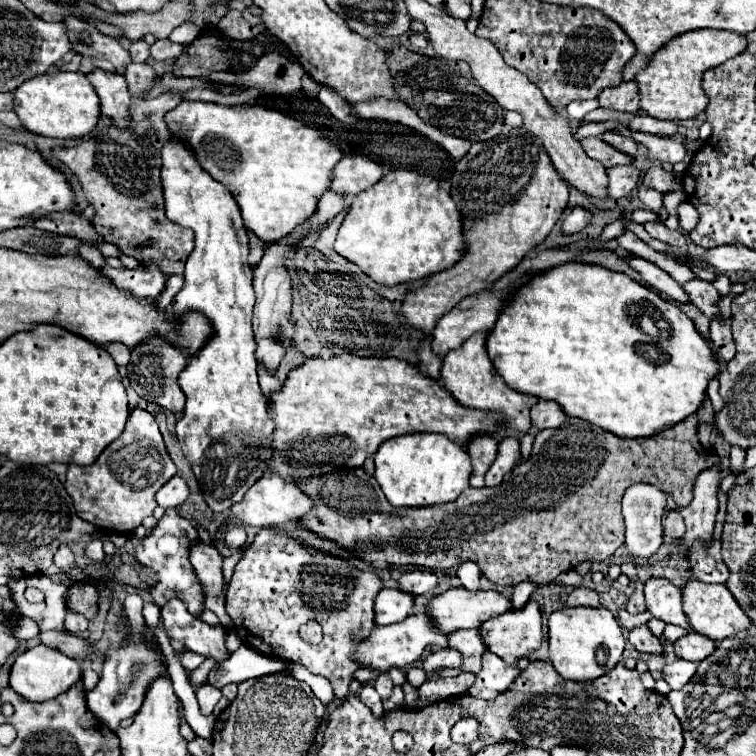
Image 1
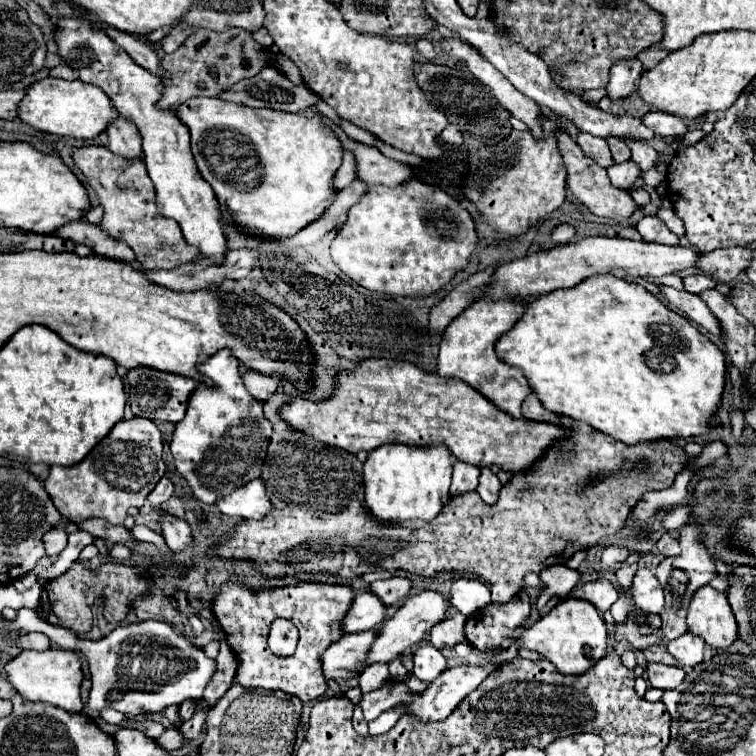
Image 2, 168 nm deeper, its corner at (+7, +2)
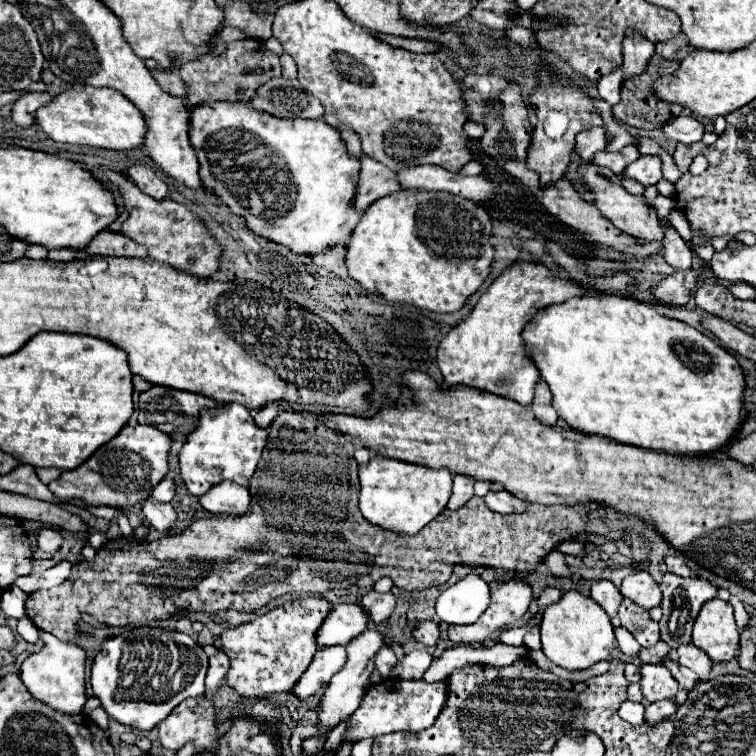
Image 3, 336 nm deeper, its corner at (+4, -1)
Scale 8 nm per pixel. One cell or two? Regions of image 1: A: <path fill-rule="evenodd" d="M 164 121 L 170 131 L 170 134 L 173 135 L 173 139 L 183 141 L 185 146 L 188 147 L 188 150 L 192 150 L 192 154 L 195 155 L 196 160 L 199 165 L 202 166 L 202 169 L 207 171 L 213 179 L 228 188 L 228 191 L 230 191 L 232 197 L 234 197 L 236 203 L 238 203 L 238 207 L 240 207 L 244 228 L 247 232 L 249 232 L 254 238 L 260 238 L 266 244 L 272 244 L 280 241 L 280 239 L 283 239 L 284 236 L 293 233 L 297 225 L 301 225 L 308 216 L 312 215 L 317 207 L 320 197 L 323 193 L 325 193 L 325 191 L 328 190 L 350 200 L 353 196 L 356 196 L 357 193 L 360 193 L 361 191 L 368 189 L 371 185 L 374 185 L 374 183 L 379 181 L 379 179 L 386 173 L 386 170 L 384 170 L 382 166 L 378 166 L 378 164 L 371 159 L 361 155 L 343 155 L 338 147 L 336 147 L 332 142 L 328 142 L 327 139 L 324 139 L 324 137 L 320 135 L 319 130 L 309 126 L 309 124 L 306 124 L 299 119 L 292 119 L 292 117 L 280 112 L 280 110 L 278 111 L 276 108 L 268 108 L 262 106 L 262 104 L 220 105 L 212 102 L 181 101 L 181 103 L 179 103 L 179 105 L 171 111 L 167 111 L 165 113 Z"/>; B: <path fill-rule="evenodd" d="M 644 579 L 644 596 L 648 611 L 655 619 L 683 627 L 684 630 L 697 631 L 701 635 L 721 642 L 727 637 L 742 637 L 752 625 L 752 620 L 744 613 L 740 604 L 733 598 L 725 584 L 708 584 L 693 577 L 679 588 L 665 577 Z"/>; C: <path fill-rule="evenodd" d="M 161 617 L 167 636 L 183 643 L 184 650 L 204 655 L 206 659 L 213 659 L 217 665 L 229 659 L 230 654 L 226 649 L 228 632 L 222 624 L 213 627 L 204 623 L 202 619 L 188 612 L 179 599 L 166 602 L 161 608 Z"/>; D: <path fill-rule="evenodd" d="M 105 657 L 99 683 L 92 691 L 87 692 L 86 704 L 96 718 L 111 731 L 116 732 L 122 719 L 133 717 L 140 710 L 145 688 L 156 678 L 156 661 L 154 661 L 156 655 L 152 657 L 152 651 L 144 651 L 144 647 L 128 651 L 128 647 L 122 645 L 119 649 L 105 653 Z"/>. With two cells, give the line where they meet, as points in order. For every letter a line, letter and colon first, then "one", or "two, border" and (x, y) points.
A: two, border (343, 155), (331, 170), (327, 189)
B: two, border (681, 588), (682, 608), (687, 615), (691, 629)
C: one
D: one

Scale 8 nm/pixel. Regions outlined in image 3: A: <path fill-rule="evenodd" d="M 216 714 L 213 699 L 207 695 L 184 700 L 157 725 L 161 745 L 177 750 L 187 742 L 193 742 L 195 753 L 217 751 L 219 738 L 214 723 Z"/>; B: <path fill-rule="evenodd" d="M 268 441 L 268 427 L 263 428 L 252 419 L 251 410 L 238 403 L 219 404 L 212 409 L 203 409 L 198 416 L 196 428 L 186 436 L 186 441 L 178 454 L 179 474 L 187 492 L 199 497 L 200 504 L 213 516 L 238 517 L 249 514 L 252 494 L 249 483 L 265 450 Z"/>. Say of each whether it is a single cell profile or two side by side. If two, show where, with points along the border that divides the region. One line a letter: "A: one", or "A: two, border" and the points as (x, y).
A: one
B: two, border (248, 487), (224, 479), (199, 497)

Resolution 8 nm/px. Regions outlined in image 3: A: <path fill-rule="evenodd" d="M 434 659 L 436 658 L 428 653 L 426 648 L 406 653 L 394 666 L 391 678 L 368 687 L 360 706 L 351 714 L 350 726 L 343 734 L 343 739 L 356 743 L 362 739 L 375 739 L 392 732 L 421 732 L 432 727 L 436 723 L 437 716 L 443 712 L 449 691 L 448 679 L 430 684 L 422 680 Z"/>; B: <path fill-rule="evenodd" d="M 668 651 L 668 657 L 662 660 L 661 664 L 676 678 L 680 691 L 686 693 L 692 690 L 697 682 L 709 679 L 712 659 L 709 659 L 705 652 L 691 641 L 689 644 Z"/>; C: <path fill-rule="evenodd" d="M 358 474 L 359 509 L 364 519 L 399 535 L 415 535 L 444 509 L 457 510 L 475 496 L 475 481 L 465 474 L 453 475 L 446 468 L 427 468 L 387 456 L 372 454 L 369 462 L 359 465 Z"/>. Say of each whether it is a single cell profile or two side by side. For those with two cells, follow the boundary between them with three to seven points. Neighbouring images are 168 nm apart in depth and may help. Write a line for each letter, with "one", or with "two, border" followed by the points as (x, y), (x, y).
A: two, border (391, 676), (408, 680), (421, 680)
B: two, border (667, 658), (673, 659), (691, 669), (701, 679)
C: two, border (453, 475), (452, 488), (446, 504), (447, 508)

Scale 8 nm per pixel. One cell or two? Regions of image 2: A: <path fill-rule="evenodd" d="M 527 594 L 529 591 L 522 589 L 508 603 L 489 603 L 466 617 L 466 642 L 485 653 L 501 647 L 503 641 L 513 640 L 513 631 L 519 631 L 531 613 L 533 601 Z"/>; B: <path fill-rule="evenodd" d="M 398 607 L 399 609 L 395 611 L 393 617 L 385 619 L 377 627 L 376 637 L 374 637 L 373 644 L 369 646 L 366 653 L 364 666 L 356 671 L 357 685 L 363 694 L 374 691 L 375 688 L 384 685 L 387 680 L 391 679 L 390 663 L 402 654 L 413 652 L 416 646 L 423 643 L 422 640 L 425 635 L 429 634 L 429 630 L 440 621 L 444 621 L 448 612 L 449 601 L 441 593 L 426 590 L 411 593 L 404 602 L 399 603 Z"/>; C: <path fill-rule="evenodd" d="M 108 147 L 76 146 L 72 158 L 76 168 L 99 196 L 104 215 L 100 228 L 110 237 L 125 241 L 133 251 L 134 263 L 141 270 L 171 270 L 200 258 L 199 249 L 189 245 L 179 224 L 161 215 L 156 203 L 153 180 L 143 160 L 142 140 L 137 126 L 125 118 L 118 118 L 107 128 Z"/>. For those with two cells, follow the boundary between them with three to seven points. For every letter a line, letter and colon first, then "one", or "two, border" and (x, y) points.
A: one
B: two, border (388, 665), (383, 662), (374, 662), (368, 664), (357, 675)
C: two, border (108, 147), (113, 153), (123, 159), (131, 162), (136, 159), (142, 160)

